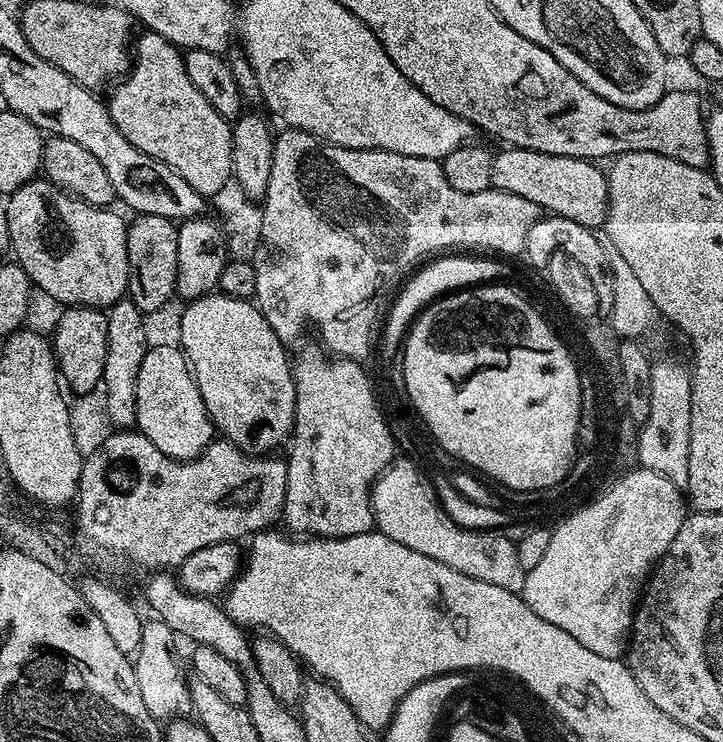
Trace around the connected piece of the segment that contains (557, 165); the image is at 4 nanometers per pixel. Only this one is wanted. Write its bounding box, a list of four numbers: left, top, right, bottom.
[492,146,608,229]

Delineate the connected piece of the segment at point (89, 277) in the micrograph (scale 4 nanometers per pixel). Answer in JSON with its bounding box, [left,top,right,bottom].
[3,178,130,310]

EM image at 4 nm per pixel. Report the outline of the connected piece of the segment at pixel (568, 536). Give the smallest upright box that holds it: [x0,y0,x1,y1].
[522,467,686,660]

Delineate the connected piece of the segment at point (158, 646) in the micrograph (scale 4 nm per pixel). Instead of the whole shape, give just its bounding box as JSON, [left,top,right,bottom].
[134,618,192,722]

